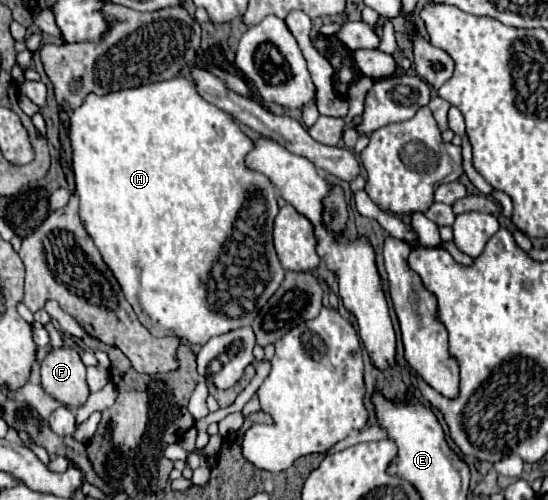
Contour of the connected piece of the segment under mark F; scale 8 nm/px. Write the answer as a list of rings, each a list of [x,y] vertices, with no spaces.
[[[71,347],[51,349],[41,361],[41,385],[67,407],[83,405],[89,397],[89,387],[79,353]]]

